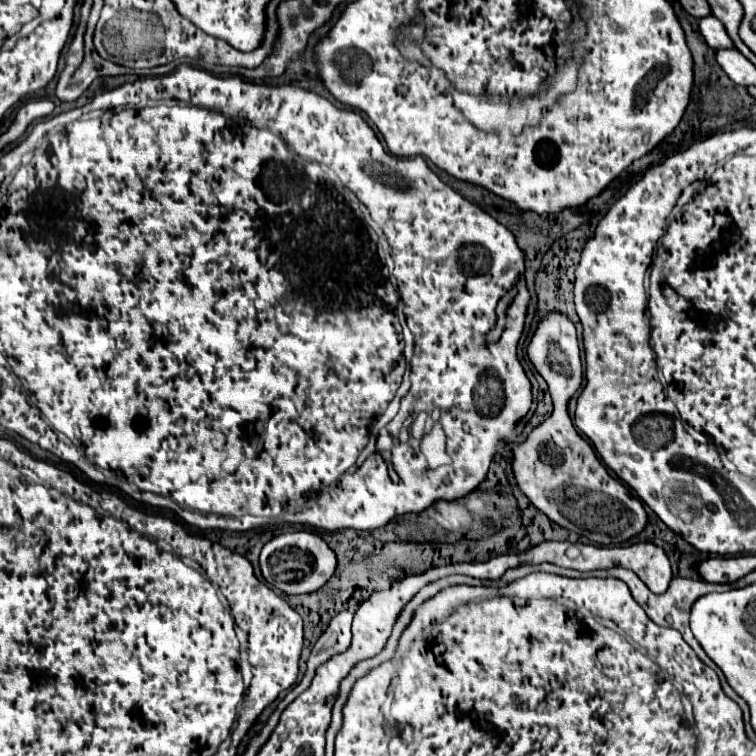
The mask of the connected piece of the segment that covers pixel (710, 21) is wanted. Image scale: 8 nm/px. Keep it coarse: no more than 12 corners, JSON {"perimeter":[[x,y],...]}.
{"perimeter":[[715,16],[699,20],[705,42],[715,48],[735,48],[725,26]]}

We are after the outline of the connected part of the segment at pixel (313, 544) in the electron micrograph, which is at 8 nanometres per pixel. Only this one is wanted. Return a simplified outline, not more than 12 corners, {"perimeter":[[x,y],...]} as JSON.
{"perimeter":[[307,530],[261,550],[263,578],[285,594],[323,588],[335,552]]}

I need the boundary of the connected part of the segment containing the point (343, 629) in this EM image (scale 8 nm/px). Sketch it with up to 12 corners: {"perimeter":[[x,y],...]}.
{"perimeter":[[339,612],[315,642],[303,680],[279,702],[281,712],[309,688],[315,670],[351,646],[351,612]]}

